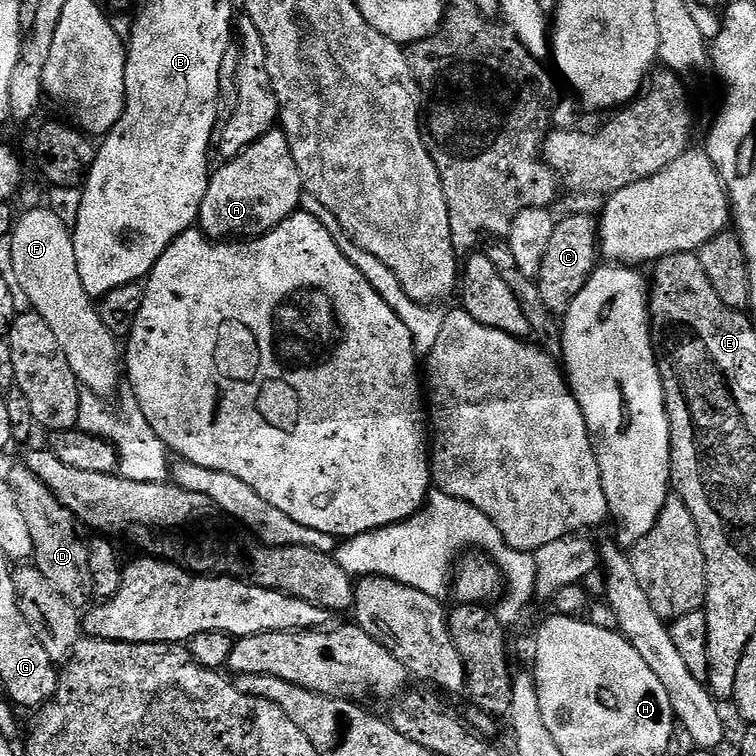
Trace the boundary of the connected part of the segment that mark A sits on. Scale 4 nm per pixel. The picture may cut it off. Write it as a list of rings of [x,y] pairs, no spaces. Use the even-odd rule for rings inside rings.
[[[283,130],[267,132],[233,160],[224,160],[221,168],[208,178],[206,198],[202,198],[199,227],[205,236],[217,242],[225,238],[265,236],[301,207],[304,183]]]

